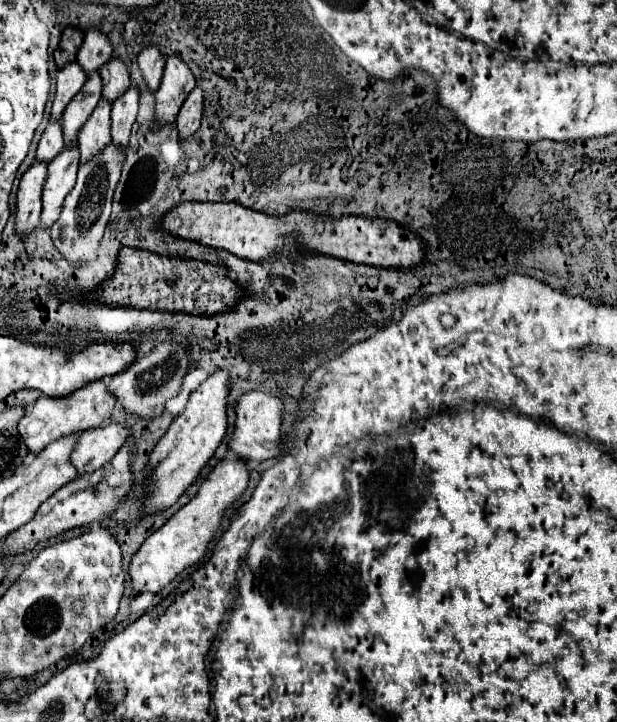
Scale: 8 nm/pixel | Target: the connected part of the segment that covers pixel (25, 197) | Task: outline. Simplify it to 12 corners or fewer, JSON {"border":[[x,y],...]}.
{"border":[[46,163],[22,177],[16,201],[16,233],[40,225]]}

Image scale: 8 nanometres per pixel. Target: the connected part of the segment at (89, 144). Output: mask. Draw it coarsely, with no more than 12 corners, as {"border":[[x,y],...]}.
{"border":[[100,101],[80,131],[80,163],[110,141],[110,103]]}

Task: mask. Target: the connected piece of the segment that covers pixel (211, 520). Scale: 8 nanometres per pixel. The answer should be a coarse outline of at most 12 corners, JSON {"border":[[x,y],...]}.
{"border":[[224,459],[130,561],[136,593],[160,593],[206,553],[248,485]]}

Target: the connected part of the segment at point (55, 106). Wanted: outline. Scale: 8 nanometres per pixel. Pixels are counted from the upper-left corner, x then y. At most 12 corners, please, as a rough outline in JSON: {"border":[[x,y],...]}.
{"border":[[76,61],[58,71],[52,121],[82,89],[86,75]]}

